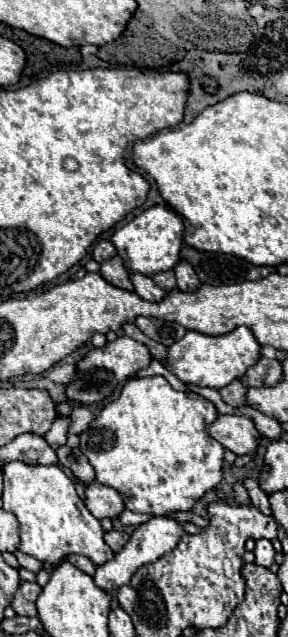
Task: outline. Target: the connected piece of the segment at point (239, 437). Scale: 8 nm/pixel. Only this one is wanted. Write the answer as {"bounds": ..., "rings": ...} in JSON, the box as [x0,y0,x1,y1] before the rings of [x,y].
{"bounds":[209,414,259,454],"rings":[[[219,414],[215,422],[209,426],[209,434],[233,454],[251,454],[259,446],[259,432],[255,424],[245,416],[235,414]]]}

